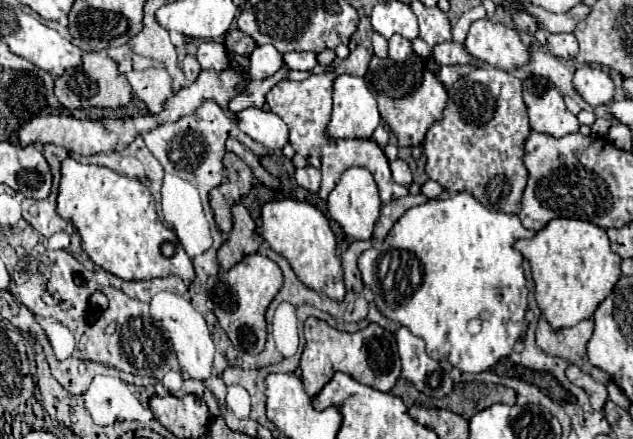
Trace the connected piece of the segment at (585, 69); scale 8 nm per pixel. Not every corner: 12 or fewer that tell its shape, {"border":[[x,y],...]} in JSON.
{"border":[[576,70],[574,88],[590,106],[608,104],[614,82],[604,70]]}

